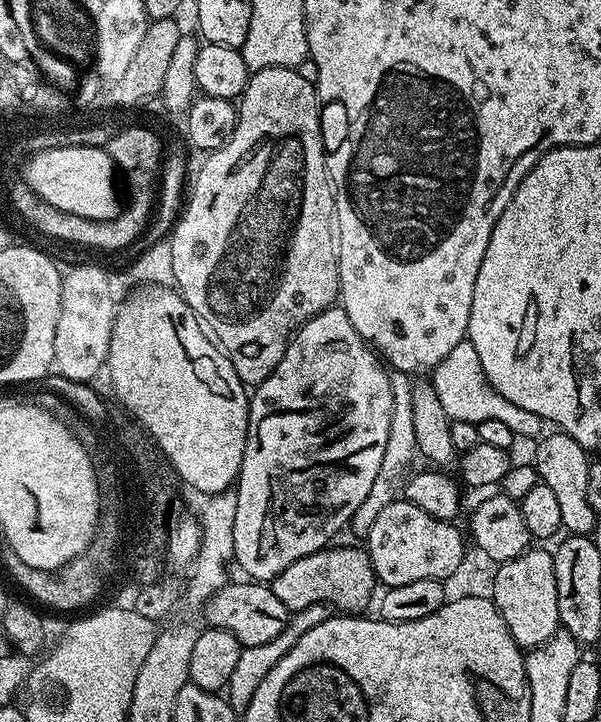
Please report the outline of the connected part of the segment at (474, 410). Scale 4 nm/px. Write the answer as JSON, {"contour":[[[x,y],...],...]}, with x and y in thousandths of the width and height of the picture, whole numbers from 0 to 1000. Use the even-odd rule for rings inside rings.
{"contour":[[[779,470],[762,474],[762,479],[755,479],[755,485],[749,485],[742,496],[735,496],[735,501],[717,517],[715,525],[729,551],[735,555],[735,568],[742,568],[742,573],[754,583],[795,589],[815,579],[829,579],[829,584],[842,584],[842,590],[849,590],[849,596],[862,607],[872,608],[874,604],[879,609],[887,608],[885,611],[907,597],[907,583],[900,582],[895,573],[869,568],[869,562],[855,562],[855,557],[835,551],[835,546],[829,546],[829,540],[815,535],[795,501],[795,485],[789,485]]]}

